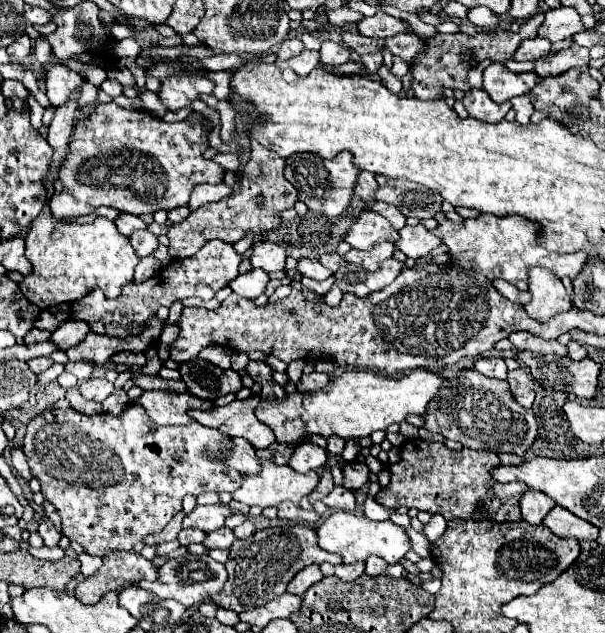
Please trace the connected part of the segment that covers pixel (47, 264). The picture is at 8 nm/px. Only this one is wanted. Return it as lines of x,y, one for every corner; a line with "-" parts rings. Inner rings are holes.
42,214
26,232
26,258
32,264
32,272
24,276
18,286
26,300
34,302
40,310
80,300
94,288
104,290
108,298
116,298
122,292
122,286
132,280
134,268
140,262
130,240
118,234
114,222
108,218
96,218
90,224
76,224
52,216
42,220

